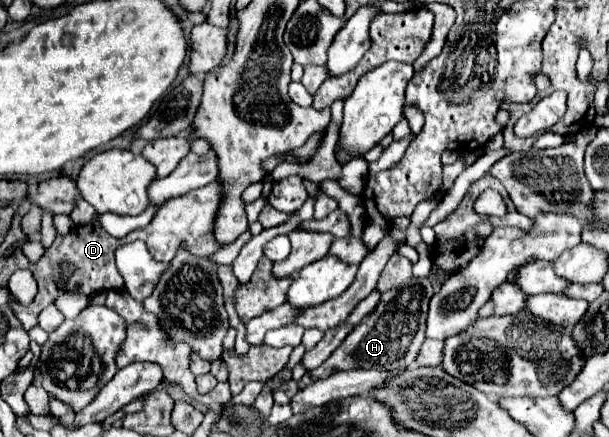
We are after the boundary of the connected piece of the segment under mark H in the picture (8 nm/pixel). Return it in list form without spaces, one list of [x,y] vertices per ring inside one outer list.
[[[412,278],[406,288],[392,288],[380,296],[374,312],[364,316],[364,320],[346,336],[340,348],[316,370],[312,370],[314,380],[328,378],[334,370],[352,370],[352,368],[380,368],[380,370],[398,370],[408,368],[424,342],[428,302],[432,298],[432,282],[428,278]]]

